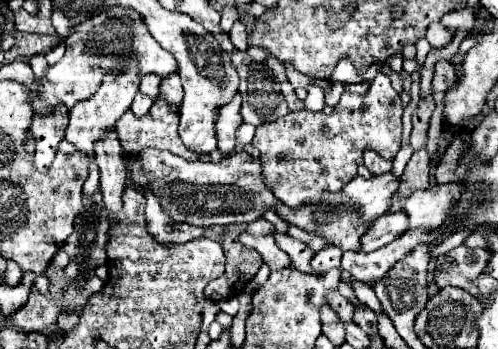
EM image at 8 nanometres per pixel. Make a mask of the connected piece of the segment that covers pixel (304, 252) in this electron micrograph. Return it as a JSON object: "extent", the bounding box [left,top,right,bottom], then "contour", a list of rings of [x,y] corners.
{"extent":[276,234,322,274],"contour":[[[276,234],[276,236],[278,236],[276,238],[278,240],[278,246],[290,256],[294,268],[298,268],[300,272],[316,272],[316,274],[322,274],[320,270],[314,270],[312,264],[310,264],[310,260],[316,256],[316,252],[308,244],[298,242],[298,240],[294,240],[292,236],[286,236],[286,234]]]}

